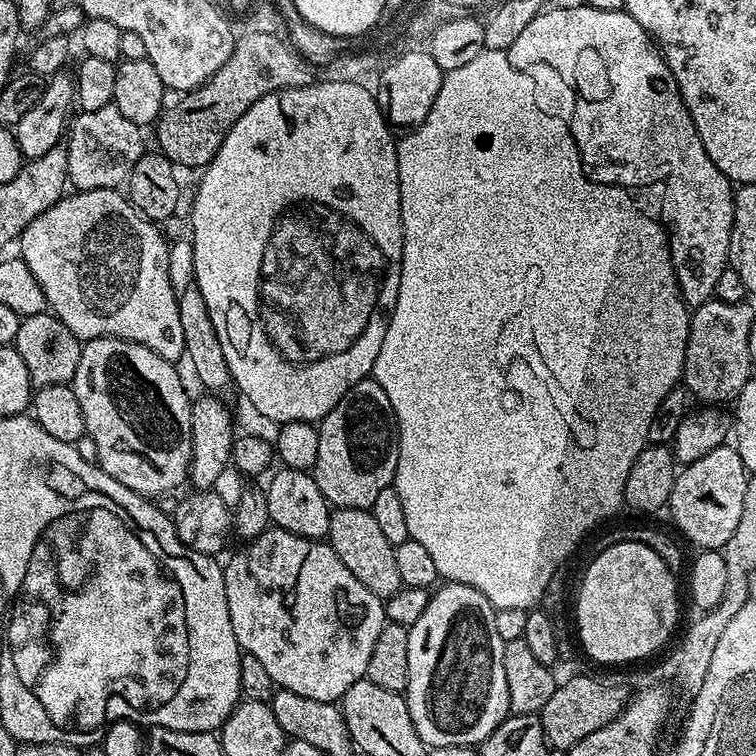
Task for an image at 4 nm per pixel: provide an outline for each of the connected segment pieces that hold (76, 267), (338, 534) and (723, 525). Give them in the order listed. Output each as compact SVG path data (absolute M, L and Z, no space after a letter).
M94 188L92 190L76 190L71 194L65 194L41 216L34 218L18 239L18 246L20 246L19 259L24 260L26 266L30 266L38 286L42 286L47 307L52 315L57 316L66 326L70 326L72 333L81 342L97 340L99 336L117 336L119 340L129 340L135 344L146 346L167 360L173 362L179 360L181 356L185 355L182 322L178 318L180 301L177 289L172 289L172 276L168 273L168 244L164 241L163 234L156 229L159 227L153 221L145 220L137 212L136 207L128 201L127 195L123 191L114 188Z
M336 508L328 518L326 543L332 547L334 554L338 554L338 558L348 567L350 574L354 574L354 578L358 578L358 582L362 582L362 586L366 586L374 595L387 598L402 587L398 574L398 561L394 558L395 547L390 542L386 542L378 522L374 522L371 511L363 508Z
M725 442L702 455L697 461L683 465L677 471L674 490L670 494L666 508L672 511L672 520L676 528L700 550L720 550L738 530L738 518L742 518L742 502L746 502L746 486L748 485L749 471L745 468L742 458L736 453L731 443Z

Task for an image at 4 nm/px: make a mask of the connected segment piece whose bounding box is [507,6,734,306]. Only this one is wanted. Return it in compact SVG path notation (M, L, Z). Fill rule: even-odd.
M552 6L536 15L534 22L530 22L530 26L526 26L526 30L522 30L522 34L518 34L514 46L510 46L507 53L510 63L521 70L527 69L529 67L527 64L545 64L546 67L553 68L556 71L557 78L564 83L565 90L572 92L572 120L567 121L567 126L572 131L576 151L580 154L584 174L589 180L596 184L615 184L629 190L660 187L664 191L664 200L668 203L669 221L667 220L667 223L670 225L672 273L676 276L679 294L685 304L689 306L697 306L713 299L718 286L718 277L722 274L724 268L729 267L728 251L730 250L732 223L734 222L734 184L733 181L724 177L722 170L718 170L718 166L714 166L714 162L710 162L710 154L706 154L706 146L702 146L702 138L698 138L698 130L686 110L684 100L680 97L680 91L670 74L668 63L661 56L659 47L648 35L645 28L638 26L638 22L634 22L630 13L625 11L594 10L587 6L581 6L581 8L555 8L555 6Z

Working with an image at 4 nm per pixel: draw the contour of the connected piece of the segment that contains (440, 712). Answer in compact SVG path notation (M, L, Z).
M444 582L429 595L428 605L422 610L422 614L418 614L418 622L414 622L408 628L408 637L410 638L410 682L408 683L406 699L410 718L413 720L417 734L419 734L425 745L434 748L438 746L462 746L463 744L479 746L503 720L508 719L510 715L510 694L506 690L506 670L502 667L502 650L504 649L505 640L498 638L498 630L494 630L495 613L496 609L474 586Z

